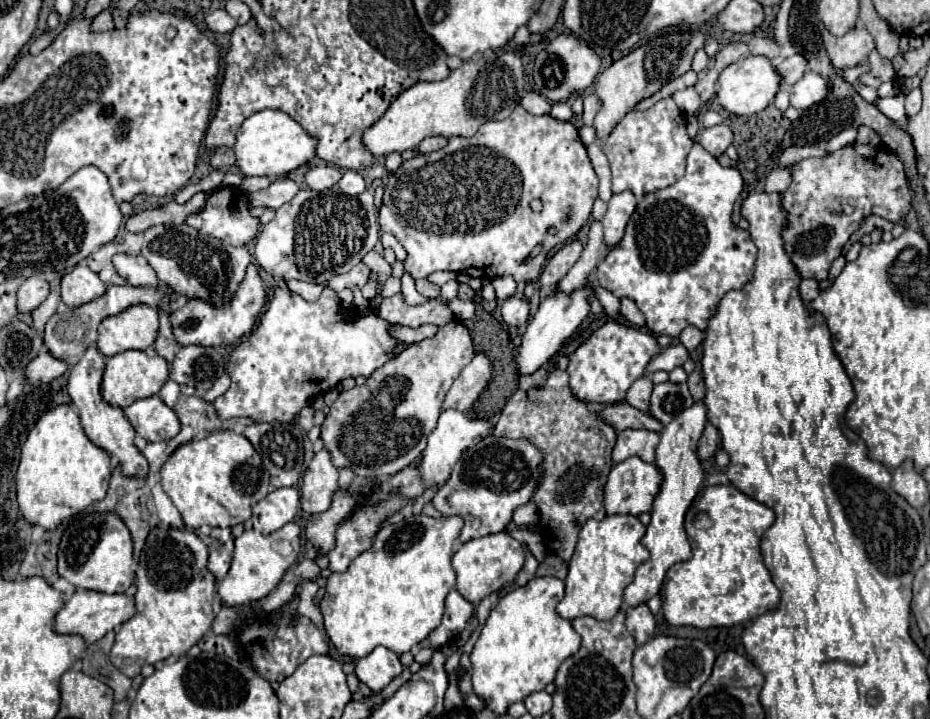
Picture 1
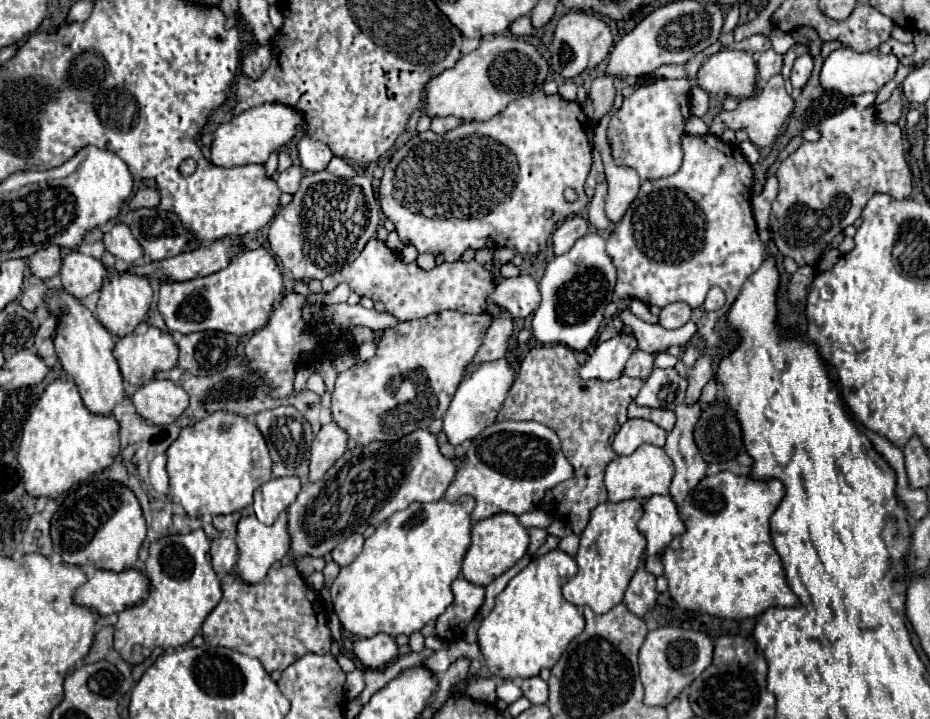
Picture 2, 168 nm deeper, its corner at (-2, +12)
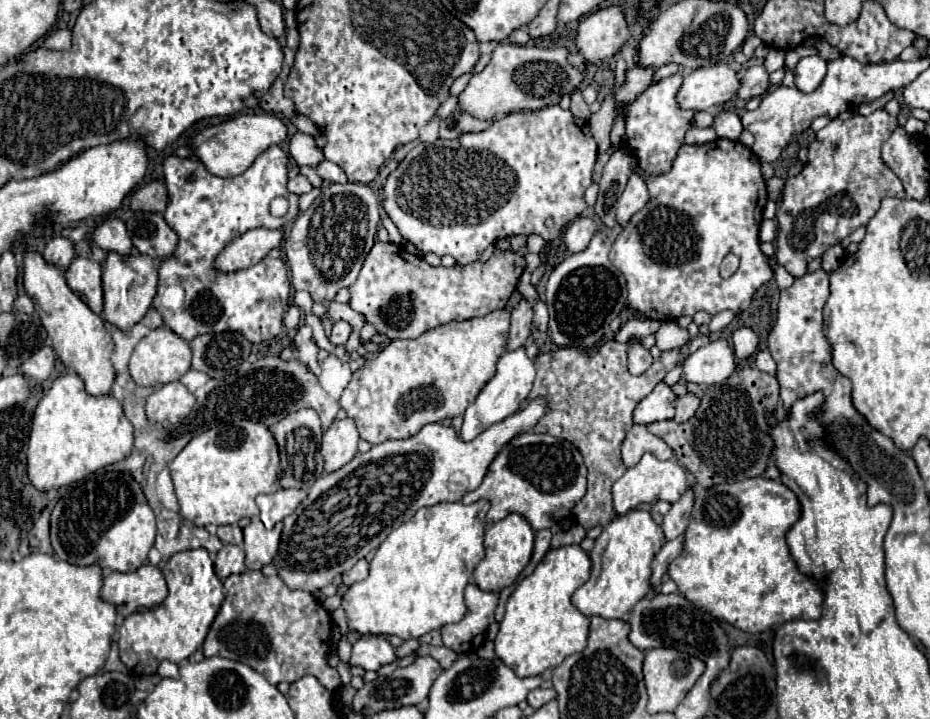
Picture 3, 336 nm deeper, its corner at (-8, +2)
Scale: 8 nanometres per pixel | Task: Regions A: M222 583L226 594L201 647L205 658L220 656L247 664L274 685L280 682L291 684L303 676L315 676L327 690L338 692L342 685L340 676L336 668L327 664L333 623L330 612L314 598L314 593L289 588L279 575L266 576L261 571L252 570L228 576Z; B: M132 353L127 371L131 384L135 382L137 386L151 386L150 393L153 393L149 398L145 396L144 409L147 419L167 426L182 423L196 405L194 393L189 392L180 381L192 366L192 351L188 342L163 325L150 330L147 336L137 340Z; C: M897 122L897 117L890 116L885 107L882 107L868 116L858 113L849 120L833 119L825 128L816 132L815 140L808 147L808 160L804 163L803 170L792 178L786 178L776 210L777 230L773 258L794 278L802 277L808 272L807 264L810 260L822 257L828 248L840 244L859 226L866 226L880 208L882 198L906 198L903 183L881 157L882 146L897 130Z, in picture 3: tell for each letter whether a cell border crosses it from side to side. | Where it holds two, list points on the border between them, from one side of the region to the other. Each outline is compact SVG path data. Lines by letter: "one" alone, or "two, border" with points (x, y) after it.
A: one
B: two, border (179, 381), (169, 381), (151, 390)
C: one

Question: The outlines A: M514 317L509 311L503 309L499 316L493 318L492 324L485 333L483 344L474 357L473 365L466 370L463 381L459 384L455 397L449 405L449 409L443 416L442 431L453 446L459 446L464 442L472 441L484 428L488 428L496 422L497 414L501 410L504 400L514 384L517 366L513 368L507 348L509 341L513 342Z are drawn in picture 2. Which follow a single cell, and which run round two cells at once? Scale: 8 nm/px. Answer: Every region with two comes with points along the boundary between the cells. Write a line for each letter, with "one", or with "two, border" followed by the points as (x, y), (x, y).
A: two, border (508, 356), (482, 361), (466, 375)

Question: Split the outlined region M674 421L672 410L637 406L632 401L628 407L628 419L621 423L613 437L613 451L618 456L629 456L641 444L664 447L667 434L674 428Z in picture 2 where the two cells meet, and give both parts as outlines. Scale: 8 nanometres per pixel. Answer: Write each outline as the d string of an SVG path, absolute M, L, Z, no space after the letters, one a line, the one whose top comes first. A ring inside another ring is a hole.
M632 401L628 407L628 418L651 420L667 433L671 433L675 421L674 411L672 410L637 406L634 401Z
M628 418L625 423L621 423L619 431L613 437L613 451L618 456L629 456L641 444L648 443L664 447L667 434L663 428L660 428L651 420Z

